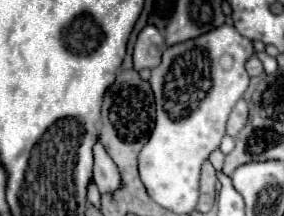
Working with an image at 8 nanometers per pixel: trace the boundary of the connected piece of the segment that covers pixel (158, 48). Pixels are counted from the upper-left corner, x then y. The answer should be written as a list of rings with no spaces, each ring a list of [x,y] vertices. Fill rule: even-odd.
[[[147,25],[139,37],[137,37],[137,43],[135,43],[135,51],[133,51],[133,63],[135,63],[135,69],[141,71],[145,67],[153,69],[161,63],[161,55],[165,51],[165,39],[163,35],[159,33],[159,29],[155,25]]]

